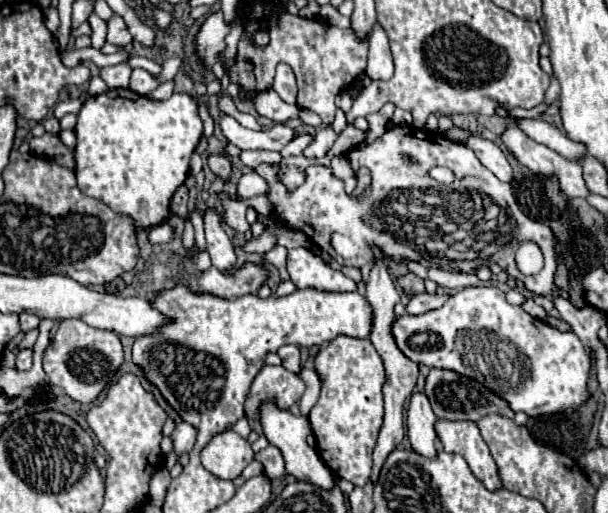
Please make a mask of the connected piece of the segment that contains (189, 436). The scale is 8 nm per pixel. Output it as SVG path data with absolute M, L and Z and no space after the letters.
M180 422L180 424L174 428L174 432L172 432L174 450L164 456L164 466L170 470L170 468L178 462L178 458L180 458L182 454L192 452L194 442L196 442L196 430L194 430L190 424Z

